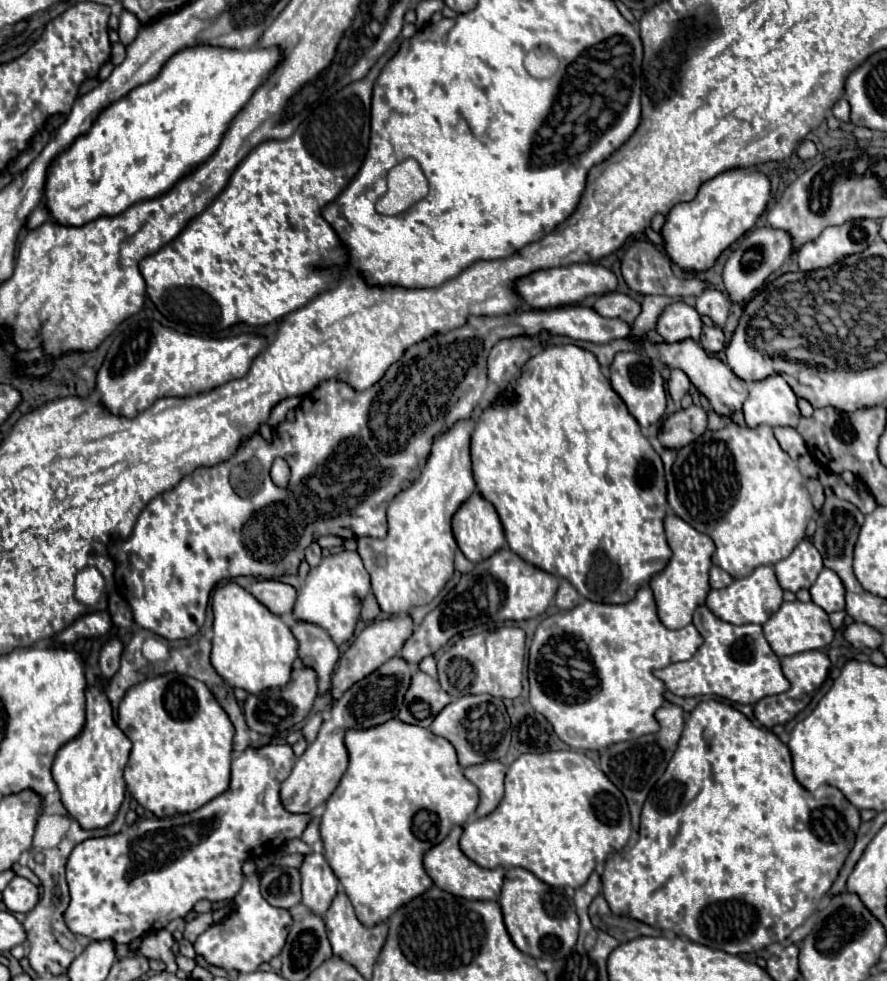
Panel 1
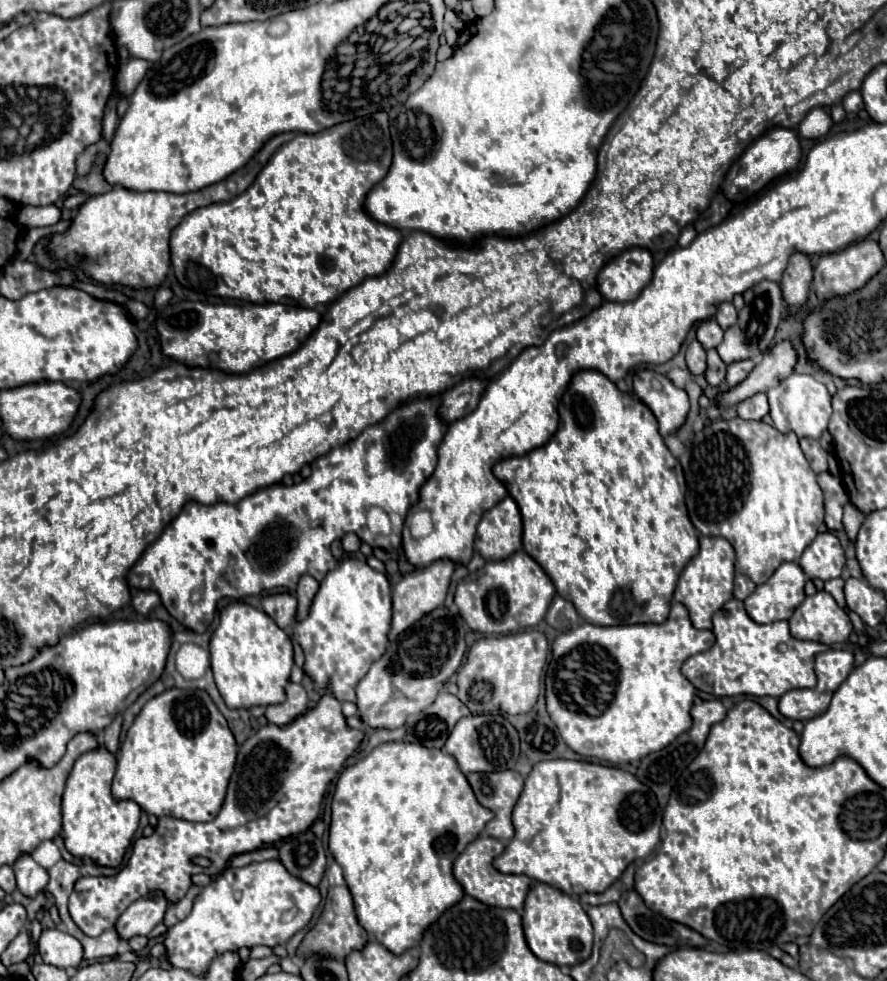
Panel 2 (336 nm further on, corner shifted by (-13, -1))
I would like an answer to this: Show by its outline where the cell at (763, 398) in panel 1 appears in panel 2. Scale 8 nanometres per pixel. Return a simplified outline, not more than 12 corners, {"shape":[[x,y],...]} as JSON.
{"shape":[[792,373],[766,391],[780,433],[818,439],[832,415],[830,393]]}

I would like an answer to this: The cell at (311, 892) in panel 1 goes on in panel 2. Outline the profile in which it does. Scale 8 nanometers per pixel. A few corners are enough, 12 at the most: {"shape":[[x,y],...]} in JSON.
{"shape":[[346,885],[330,887],[298,957],[342,957],[368,933]]}

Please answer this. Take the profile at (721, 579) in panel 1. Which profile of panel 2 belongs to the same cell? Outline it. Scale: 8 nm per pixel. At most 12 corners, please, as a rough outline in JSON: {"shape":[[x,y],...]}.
{"shape":[[736,573],[734,599],[746,599],[754,583]]}

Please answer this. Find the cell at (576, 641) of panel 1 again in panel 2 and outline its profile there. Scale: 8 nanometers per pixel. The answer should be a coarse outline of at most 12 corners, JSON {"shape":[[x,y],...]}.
{"shape":[[664,623],[556,637],[546,709],[566,745],[640,761],[692,725],[682,663],[714,645]]}

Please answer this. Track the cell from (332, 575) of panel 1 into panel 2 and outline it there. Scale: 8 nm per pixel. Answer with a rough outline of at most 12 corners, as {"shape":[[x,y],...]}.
{"shape":[[356,557],[292,629],[318,695],[356,701],[386,651],[386,575]]}

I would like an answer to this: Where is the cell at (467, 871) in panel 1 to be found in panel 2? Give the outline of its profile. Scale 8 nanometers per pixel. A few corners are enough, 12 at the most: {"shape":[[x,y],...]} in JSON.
{"shape":[[476,837],[454,861],[454,877],[474,899],[524,907],[526,875],[504,875],[492,859],[504,843]]}

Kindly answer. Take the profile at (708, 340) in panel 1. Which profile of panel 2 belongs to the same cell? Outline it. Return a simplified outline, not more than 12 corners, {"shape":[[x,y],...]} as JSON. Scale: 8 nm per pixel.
{"shape":[[716,349],[708,351],[706,379],[720,385],[726,379],[726,363]]}

